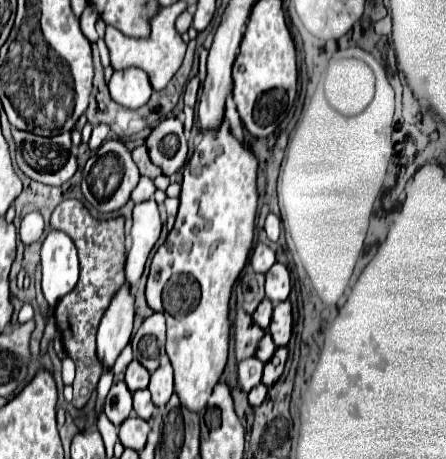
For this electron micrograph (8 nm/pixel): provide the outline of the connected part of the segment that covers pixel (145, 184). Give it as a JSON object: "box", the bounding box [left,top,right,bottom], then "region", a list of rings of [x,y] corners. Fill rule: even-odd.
{"box":[131,177,157,203],"region":[[[141,177],[141,181],[139,181],[139,185],[133,189],[133,193],[131,193],[131,199],[135,201],[135,203],[141,203],[141,201],[147,201],[147,199],[151,199],[153,197],[153,193],[157,191],[157,187],[155,187],[155,183],[153,183],[153,179],[149,179],[149,177]]]}

